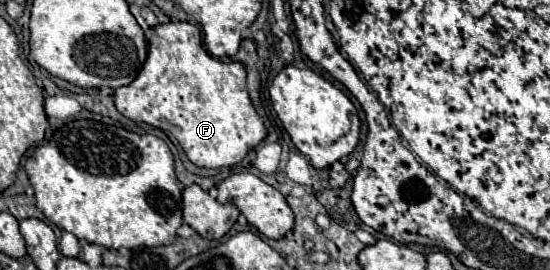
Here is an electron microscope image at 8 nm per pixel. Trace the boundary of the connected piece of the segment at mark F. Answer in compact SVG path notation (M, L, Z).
M190 22L158 24L154 28L146 28L144 34L148 40L148 58L132 84L114 90L116 110L134 122L146 122L166 134L172 134L188 160L200 168L222 168L242 162L244 156L266 138L262 118L254 110L246 90L246 64L238 60L224 62L208 54L202 46L200 28Z

